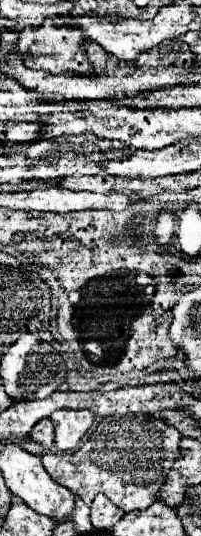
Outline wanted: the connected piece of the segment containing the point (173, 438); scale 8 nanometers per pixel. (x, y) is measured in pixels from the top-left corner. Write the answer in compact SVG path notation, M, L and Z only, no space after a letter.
M105 417L79 451L47 453L41 459L51 479L79 495L85 505L91 505L97 493L105 493L119 509L129 513L147 509L155 501L157 489L179 457L179 441L179 431L157 417Z

